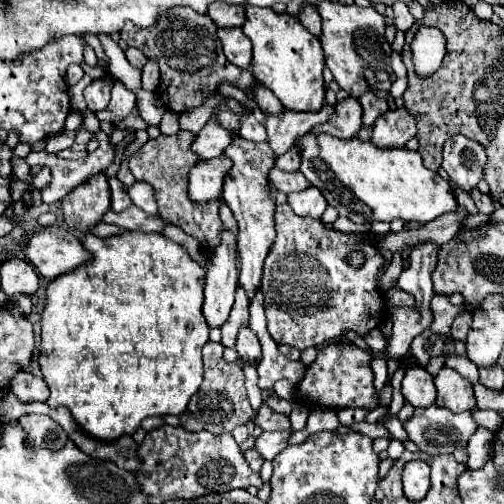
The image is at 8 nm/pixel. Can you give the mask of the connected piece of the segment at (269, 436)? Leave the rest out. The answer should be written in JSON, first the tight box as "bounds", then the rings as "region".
{"bounds":[254,432,290,460],"region":[[[262,432],[256,438],[256,446],[254,448],[260,452],[262,458],[274,460],[274,456],[288,446],[286,444],[288,436],[290,436],[290,432]]]}

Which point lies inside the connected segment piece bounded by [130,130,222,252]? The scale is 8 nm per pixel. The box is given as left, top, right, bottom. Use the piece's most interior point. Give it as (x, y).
(164, 162)

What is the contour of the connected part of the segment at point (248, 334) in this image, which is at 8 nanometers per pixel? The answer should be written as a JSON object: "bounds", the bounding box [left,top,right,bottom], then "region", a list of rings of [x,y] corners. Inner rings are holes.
{"bounds":[236,326,260,362],"region":[[[250,326],[240,328],[238,338],[236,338],[236,350],[246,362],[258,362],[260,360],[260,342],[256,334],[250,330]]]}

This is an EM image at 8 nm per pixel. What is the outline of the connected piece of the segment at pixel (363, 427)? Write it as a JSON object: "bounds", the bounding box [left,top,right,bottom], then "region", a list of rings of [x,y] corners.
{"bounds":[352,422,392,440],"region":[[[358,422],[358,424],[352,424],[352,430],[362,432],[362,434],[366,434],[366,436],[372,436],[372,438],[388,438],[388,440],[392,440],[392,434],[390,434],[384,426],[380,426],[380,424]]]}

